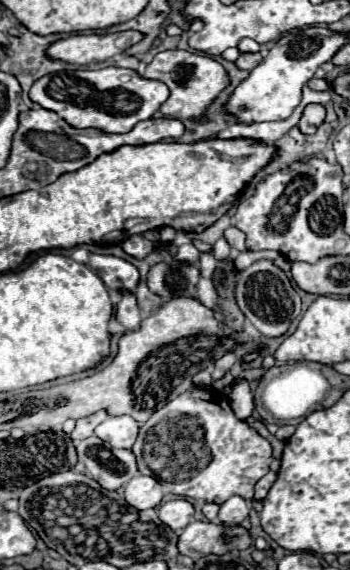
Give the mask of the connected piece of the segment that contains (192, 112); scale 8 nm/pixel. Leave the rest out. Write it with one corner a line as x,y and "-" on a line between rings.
181,49
157,53
155,59
147,65
143,77
163,81
169,87
171,95
159,109
165,117
179,121
195,119
195,123
201,123
201,119
205,117
213,101
219,97
219,93
223,93
229,87
229,73
219,61
215,61
209,55
201,55
195,51
181,51

